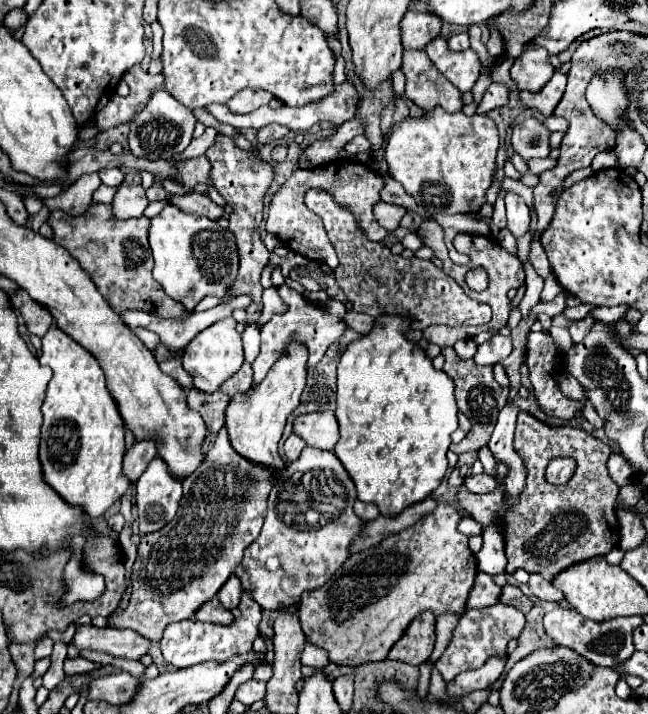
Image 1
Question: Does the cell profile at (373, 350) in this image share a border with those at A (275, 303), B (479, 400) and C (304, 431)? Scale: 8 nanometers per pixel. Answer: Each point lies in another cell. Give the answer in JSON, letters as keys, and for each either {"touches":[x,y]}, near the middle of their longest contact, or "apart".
{"A":"apart","B":{"touches":[454,387]},"C":{"touches":[338,429]}}

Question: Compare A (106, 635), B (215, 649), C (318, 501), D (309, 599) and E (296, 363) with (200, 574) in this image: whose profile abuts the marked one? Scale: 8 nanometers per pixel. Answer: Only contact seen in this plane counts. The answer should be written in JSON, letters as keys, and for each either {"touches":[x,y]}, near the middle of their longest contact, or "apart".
{"A":{"touches":[133,630]},"B":{"touches":[173,622]},"C":{"touches":[262,522]},"D":"apart","E":{"touches":[247,457]}}

